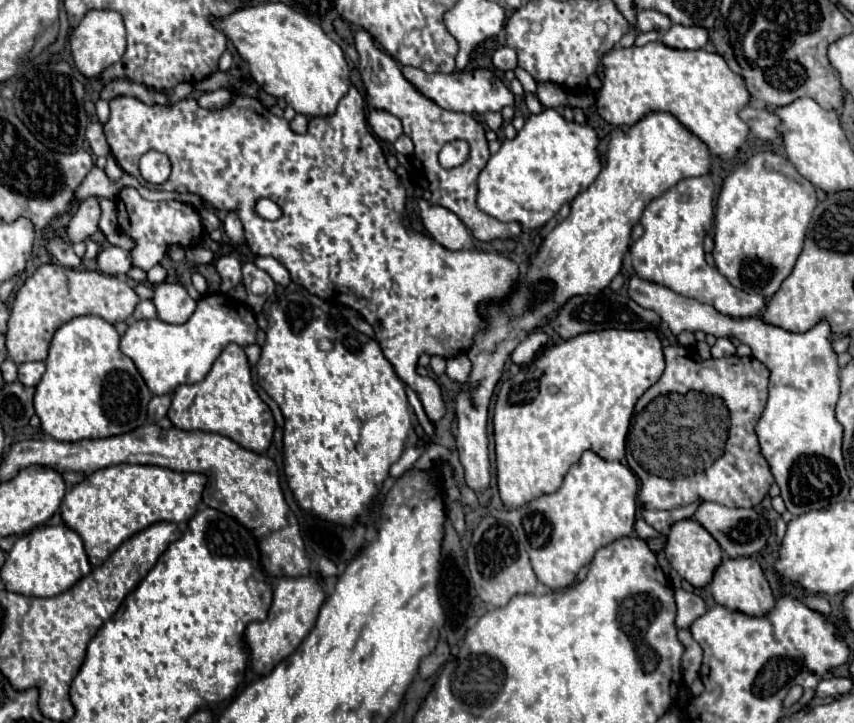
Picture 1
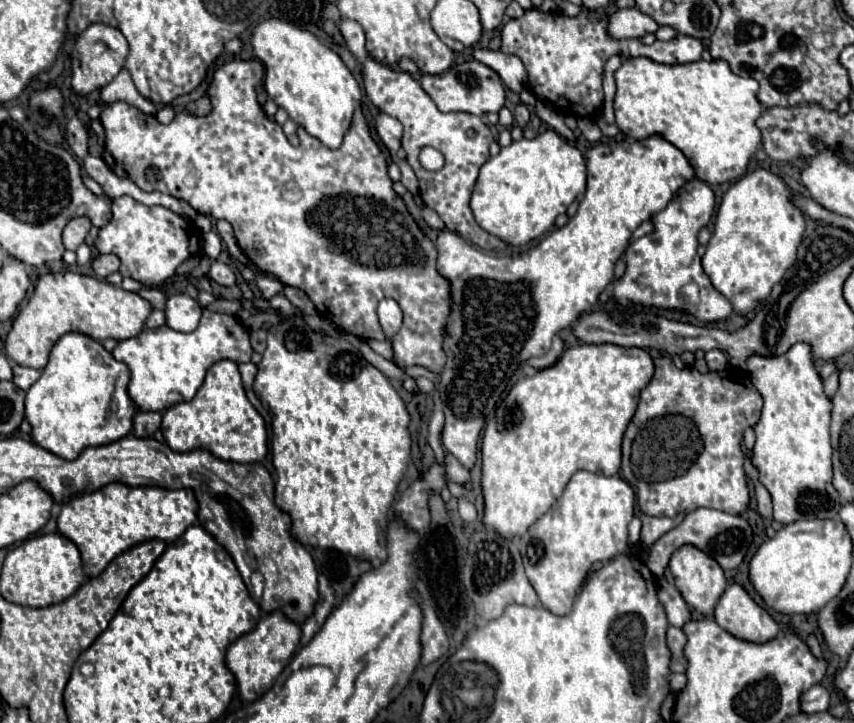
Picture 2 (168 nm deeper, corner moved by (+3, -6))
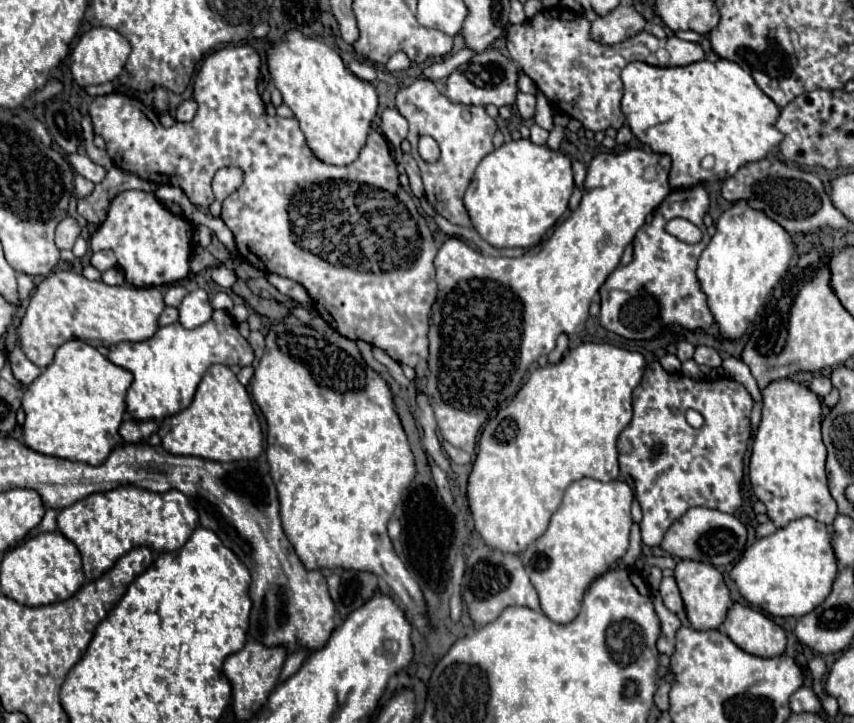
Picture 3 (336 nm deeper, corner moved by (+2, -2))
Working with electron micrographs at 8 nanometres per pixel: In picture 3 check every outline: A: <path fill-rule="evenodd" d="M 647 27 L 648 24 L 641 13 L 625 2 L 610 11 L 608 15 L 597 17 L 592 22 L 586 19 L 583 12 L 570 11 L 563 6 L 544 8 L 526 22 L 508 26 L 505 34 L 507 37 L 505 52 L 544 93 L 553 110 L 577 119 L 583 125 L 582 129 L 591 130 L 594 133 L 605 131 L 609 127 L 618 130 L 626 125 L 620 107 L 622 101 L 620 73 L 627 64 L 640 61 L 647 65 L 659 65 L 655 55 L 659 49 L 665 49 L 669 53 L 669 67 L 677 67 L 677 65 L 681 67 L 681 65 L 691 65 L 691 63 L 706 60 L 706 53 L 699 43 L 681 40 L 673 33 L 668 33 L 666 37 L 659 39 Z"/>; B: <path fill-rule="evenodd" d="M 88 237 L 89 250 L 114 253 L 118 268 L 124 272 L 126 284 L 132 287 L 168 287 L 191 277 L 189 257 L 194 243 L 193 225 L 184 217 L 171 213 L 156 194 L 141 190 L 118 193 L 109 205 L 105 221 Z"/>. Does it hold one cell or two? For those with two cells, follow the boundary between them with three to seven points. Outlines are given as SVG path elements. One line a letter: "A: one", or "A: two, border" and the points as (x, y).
A: two, border (591, 22), (590, 36), (603, 44), (621, 42), (640, 30), (646, 29)
B: one

